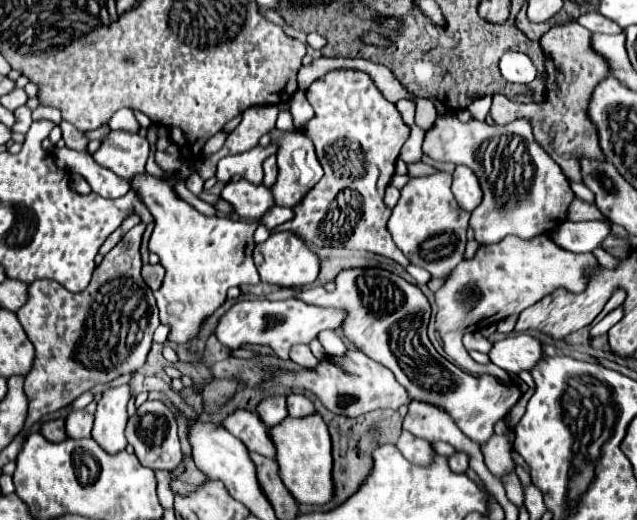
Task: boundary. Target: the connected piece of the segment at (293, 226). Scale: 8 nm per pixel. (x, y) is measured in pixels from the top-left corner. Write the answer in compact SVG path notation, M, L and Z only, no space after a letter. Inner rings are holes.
M354 70L328 72L320 80L312 82L306 96L314 106L314 118L304 124L304 132L306 136L310 136L316 148L316 156L324 168L324 176L306 194L302 204L294 208L296 212L294 220L288 222L286 226L280 226L278 230L290 230L314 246L340 246L340 248L352 248L352 250L368 250L368 252L392 258L402 266L408 266L410 262L396 248L386 228L386 222L392 210L384 204L384 190L394 176L394 164L402 144L410 136L410 128L404 124L396 106L382 96L382 92L364 72L354 72Z

